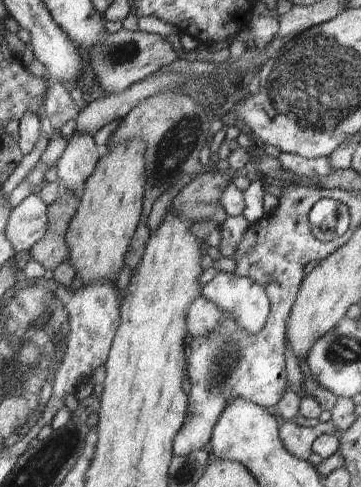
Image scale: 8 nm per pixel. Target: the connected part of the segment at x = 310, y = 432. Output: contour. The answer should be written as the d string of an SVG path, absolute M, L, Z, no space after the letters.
M290 420L278 426L278 435L284 449L298 459L306 461L311 451L313 439L320 434L333 434L339 440L341 433L327 422L319 422L313 427L299 426Z

